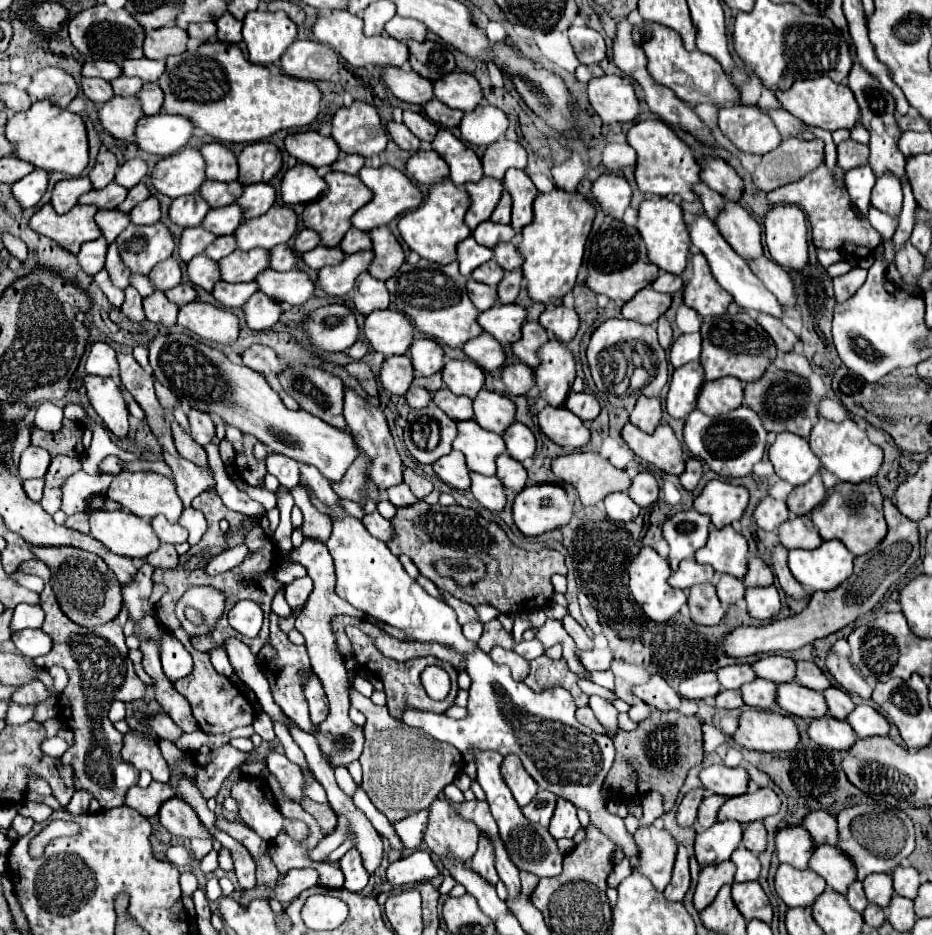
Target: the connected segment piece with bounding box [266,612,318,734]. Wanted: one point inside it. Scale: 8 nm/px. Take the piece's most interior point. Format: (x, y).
(286, 673)

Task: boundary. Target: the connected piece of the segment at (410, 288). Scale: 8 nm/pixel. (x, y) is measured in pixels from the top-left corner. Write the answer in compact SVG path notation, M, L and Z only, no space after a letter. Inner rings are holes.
M420 260L416 266L404 264L390 280L386 280L392 308L404 312L420 332L432 336L432 340L446 346L462 346L464 342L482 334L482 328L476 322L478 310L466 294L466 278L458 272L458 264L434 264Z

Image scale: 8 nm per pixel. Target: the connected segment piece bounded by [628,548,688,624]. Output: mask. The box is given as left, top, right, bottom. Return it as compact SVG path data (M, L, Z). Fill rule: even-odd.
M642 548L640 550L636 560L632 560L632 564L628 566L628 574L630 574L630 592L632 592L632 596L642 606L642 610L648 614L648 618L652 618L658 624L668 622L668 618L674 618L688 600L682 590L672 588L668 584L668 578L672 574L672 570L670 570L668 562L664 558L660 558L658 552L652 550L652 548Z

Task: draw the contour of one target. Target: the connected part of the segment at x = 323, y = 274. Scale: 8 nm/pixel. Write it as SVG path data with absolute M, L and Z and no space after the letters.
M372 250L356 252L346 256L340 264L336 266L324 266L318 272L318 284L320 288L330 294L330 296L344 296L352 290L354 280L358 274L366 272L368 264L372 262Z

